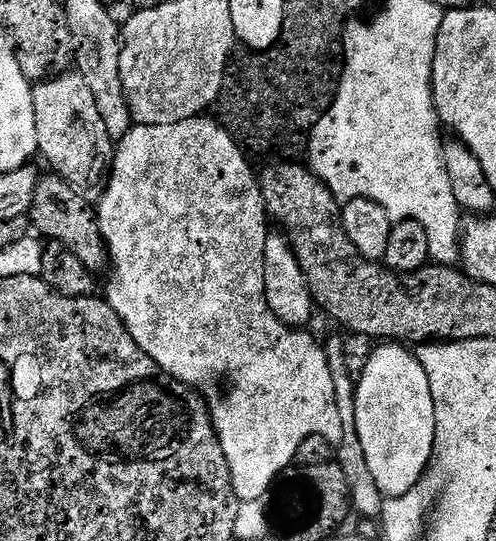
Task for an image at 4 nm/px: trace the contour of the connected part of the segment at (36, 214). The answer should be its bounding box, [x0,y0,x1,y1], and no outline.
[28,177,108,272]

